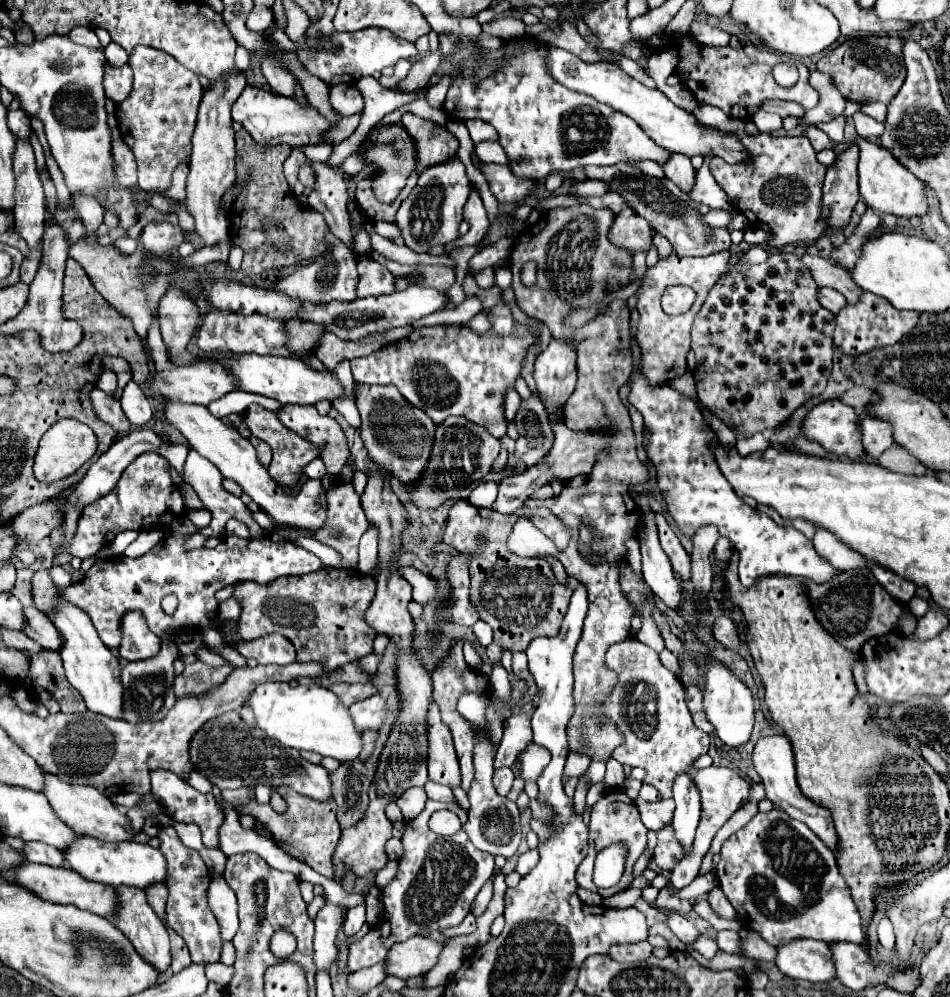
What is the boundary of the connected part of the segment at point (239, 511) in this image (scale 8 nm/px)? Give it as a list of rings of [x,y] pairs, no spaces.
[[[190,450],[190,454],[188,454],[188,460],[186,460],[186,464],[184,464],[184,472],[182,472],[182,478],[184,478],[184,482],[188,482],[194,490],[196,490],[196,494],[200,496],[200,500],[202,500],[202,504],[204,506],[210,506],[210,512],[212,512],[212,522],[210,522],[210,526],[208,528],[204,528],[204,530],[198,530],[196,526],[174,526],[174,528],[170,528],[170,532],[172,534],[194,534],[194,532],[202,532],[202,534],[206,534],[206,536],[214,536],[214,538],[218,538],[218,536],[222,536],[224,534],[224,524],[226,524],[226,520],[230,520],[230,518],[236,518],[236,520],[240,520],[240,522],[244,522],[246,526],[248,526],[248,530],[250,530],[250,538],[262,538],[264,536],[264,528],[254,520],[254,516],[252,516],[252,510],[238,498],[238,496],[234,496],[234,494],[230,494],[230,492],[226,492],[224,488],[222,488],[222,474],[214,468],[214,464],[212,462],[208,462],[204,456],[200,456],[196,450]]]

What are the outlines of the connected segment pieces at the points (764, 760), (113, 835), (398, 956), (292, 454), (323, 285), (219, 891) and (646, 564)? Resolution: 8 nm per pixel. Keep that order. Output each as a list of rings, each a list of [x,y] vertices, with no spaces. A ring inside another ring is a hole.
[[[780,734],[780,736],[764,736],[756,742],[754,746],[754,754],[752,754],[752,762],[756,772],[762,778],[762,784],[766,788],[766,798],[770,798],[774,802],[774,806],[782,808],[788,816],[792,816],[794,820],[804,822],[830,850],[836,848],[836,830],[830,818],[830,812],[814,802],[810,802],[806,796],[802,796],[798,784],[796,784],[796,776],[794,776],[794,752],[792,752],[792,744],[788,740],[788,736]]]
[[[44,772],[44,794],[52,806],[52,810],[56,812],[56,816],[68,824],[68,828],[72,828],[76,834],[88,834],[88,836],[96,836],[100,840],[106,842],[122,842],[122,840],[132,840],[134,832],[130,830],[130,822],[128,816],[120,814],[114,804],[110,802],[110,798],[106,798],[104,794],[100,794],[96,788],[92,786],[78,786],[78,784],[68,784],[62,782],[58,776],[52,776],[48,772]]]
[[[422,936],[408,938],[406,942],[398,942],[388,950],[384,958],[386,974],[402,980],[410,976],[426,974],[436,964],[442,948],[444,944]]]
[[[250,404],[248,406],[248,410],[244,412],[244,422],[248,424],[250,432],[256,438],[260,438],[260,440],[264,440],[264,442],[270,444],[270,448],[274,452],[274,458],[272,458],[272,464],[268,466],[268,472],[282,486],[294,486],[294,484],[298,484],[298,480],[300,480],[306,464],[310,464],[314,458],[320,456],[320,448],[316,448],[316,444],[312,444],[310,440],[304,440],[302,436],[298,436],[290,428],[284,428],[284,424],[280,424],[280,418],[274,412],[262,408],[260,404]]]
[[[328,230],[328,252],[320,256],[316,262],[292,272],[290,276],[284,276],[276,282],[276,288],[286,292],[292,298],[308,300],[308,302],[332,302],[332,300],[354,300],[356,298],[356,284],[358,284],[358,272],[356,272],[356,256],[340,242],[332,232]]]
[[[214,876],[210,880],[208,892],[208,906],[214,912],[220,928],[222,928],[222,938],[232,940],[236,930],[238,930],[238,908],[236,908],[236,894],[232,892],[232,888],[226,884],[226,880],[222,876]]]
[[[652,520],[644,522],[642,532],[638,534],[640,540],[640,550],[642,550],[642,574],[650,590],[662,600],[668,608],[678,608],[680,606],[680,596],[682,596],[682,586],[672,572],[670,560],[666,552],[662,550],[658,542],[658,532],[656,524]]]

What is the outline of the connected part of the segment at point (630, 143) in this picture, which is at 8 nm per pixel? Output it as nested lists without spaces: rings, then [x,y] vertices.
[[[532,36],[526,38],[532,42],[530,50],[520,56],[510,56],[504,70],[480,82],[460,78],[450,84],[442,106],[448,118],[462,122],[480,118],[490,122],[500,134],[500,144],[512,162],[512,172],[524,178],[542,180],[552,172],[570,172],[588,164],[612,166],[628,158],[650,158],[658,164],[668,158],[668,152],[654,144],[632,118],[600,104],[592,96],[572,92],[554,82],[544,68],[546,46]]]

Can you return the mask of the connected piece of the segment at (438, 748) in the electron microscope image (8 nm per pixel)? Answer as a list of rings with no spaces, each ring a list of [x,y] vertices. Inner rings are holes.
[[[434,702],[428,710],[428,774],[436,784],[448,788],[460,786],[460,768],[452,736],[448,726],[440,720],[440,710]]]

